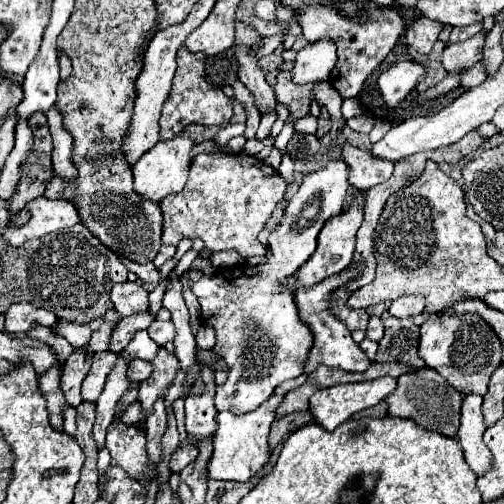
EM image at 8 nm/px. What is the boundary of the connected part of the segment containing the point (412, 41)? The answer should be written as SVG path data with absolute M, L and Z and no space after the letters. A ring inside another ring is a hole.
M419 16L405 34L405 42L413 46L419 54L429 54L433 50L433 44L437 42L437 34L441 32L443 24L429 20L425 16Z

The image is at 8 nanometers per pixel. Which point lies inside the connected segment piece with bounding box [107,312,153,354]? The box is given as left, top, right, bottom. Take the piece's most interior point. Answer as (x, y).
(127, 328)

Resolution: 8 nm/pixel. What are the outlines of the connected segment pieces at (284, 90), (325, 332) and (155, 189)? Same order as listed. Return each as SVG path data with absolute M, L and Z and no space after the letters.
M279 72L275 82L275 94L277 100L289 110L289 116L303 118L309 114L309 104L313 100L313 88L315 84L299 86L293 82L289 72Z
M355 262L347 270L335 274L335 276L329 276L329 278L321 280L319 284L313 284L309 288L303 288L303 290L295 292L295 302L297 302L299 314L301 314L303 322L309 324L309 328L313 330L313 336L315 336L315 344L313 344L313 350L309 354L307 368L317 368L321 364L331 364L333 368L341 368L341 370L349 370L349 372L363 372L363 370L369 368L369 364L371 364L369 358L365 358L365 352L359 348L359 344L353 342L347 326L333 312L329 312L331 294L337 288L341 288L345 282L349 282L349 278L357 278L357 274L363 268L365 268L365 262Z
M183 132L171 140L157 142L149 152L145 152L137 164L133 166L133 190L151 202L161 202L165 196L177 194L185 188L189 166L191 166L191 148L193 148L193 136Z

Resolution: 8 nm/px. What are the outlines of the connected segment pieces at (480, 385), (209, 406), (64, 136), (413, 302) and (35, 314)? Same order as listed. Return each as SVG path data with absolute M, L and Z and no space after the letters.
M433 314L421 324L419 356L429 368L437 370L457 390L469 390L471 394L485 396L489 378L501 364L501 342L497 334L489 330L487 322L483 318L477 318L475 314L465 314L461 318Z
M201 364L201 376L205 382L205 392L203 394L191 394L185 398L185 428L189 438L193 438L195 444L203 442L205 438L215 436L217 430L217 410L213 406L213 390L215 390L215 382L213 382L213 368Z
M53 104L51 110L45 112L47 120L49 120L49 132L53 136L53 168L57 174L63 176L63 180L73 180L75 174L75 164L71 160L71 152L73 152L73 138L69 136L69 132L63 126L63 118L57 110L57 106Z
M413 296L397 298L389 306L389 314L395 318L409 318L423 312L425 312L425 304L421 304L421 298L413 298Z
M19 302L13 304L5 312L5 332L9 334L25 334L31 324L41 324L41 326L51 326L57 322L57 316L41 306L35 306L31 302Z

